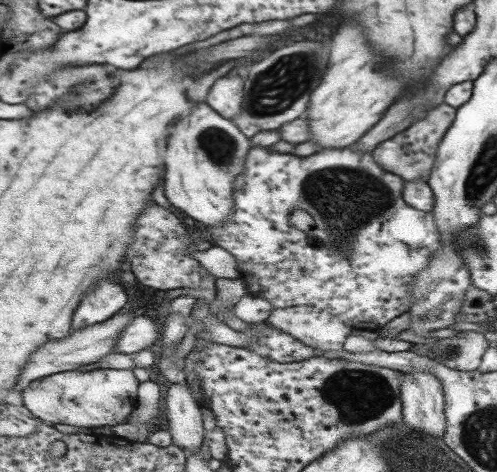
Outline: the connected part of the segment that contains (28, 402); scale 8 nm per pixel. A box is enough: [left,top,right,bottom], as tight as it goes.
[23,369,142,428]

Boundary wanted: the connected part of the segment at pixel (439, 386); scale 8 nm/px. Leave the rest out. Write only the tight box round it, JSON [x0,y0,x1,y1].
[400,371,447,438]

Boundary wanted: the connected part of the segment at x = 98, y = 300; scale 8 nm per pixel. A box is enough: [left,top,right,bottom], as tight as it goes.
[76,280,130,330]

